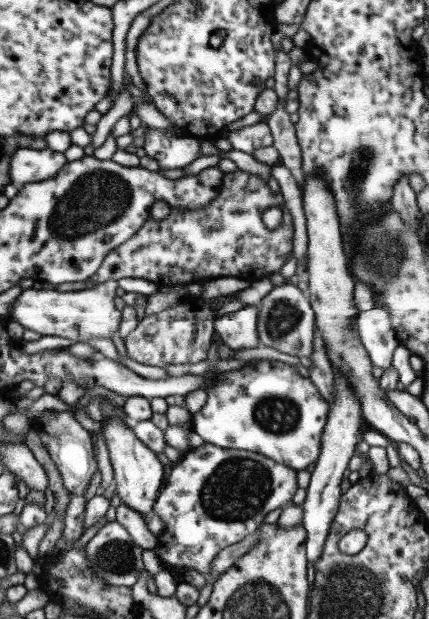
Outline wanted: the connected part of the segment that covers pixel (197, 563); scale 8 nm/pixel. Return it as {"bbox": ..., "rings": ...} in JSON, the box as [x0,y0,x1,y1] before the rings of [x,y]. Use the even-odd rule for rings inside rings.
{"bbox":[153,442,298,581],"rings":[[[206,442],[199,447],[191,448],[191,450],[184,453],[182,458],[172,465],[170,475],[165,479],[164,488],[162,488],[161,493],[155,500],[153,506],[154,514],[157,514],[165,525],[164,531],[157,536],[157,545],[153,548],[153,551],[162,561],[164,570],[173,570],[173,574],[180,574],[182,576],[181,581],[184,580],[184,573],[190,572],[190,570],[198,570],[198,572],[203,575],[209,574],[213,565],[213,560],[217,558],[219,552],[223,548],[240,542],[245,536],[248,536],[258,530],[258,528],[262,525],[262,522],[264,522],[266,513],[272,512],[272,510],[276,510],[276,508],[280,508],[284,506],[284,504],[289,504],[292,501],[292,496],[294,496],[298,487],[297,471],[276,462],[267,456],[258,454],[257,452],[220,448],[218,446],[214,446],[214,444]]]}

